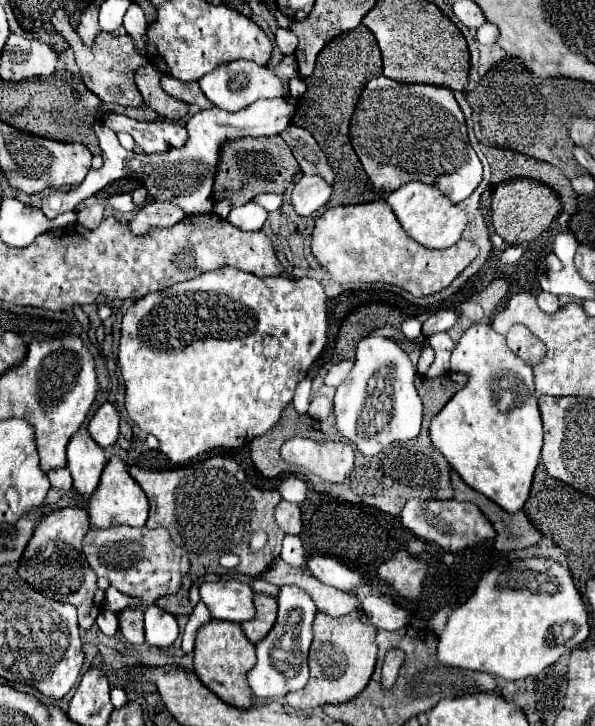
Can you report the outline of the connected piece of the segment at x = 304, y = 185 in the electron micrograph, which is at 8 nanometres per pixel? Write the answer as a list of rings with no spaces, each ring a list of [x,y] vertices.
[[[304,174],[300,182],[296,182],[294,186],[292,204],[300,216],[312,216],[314,212],[326,206],[330,196],[332,196],[332,186],[326,180]]]

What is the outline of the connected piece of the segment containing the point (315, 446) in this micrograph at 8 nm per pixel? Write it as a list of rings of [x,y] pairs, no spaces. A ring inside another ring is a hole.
[[[292,438],[282,446],[288,464],[304,466],[328,482],[342,482],[354,464],[354,446],[348,442],[314,442]]]

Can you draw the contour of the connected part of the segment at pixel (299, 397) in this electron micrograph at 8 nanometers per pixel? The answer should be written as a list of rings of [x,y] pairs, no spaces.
[[[304,378],[298,388],[296,388],[296,394],[294,394],[294,410],[304,416],[308,412],[308,404],[310,404],[310,378]]]

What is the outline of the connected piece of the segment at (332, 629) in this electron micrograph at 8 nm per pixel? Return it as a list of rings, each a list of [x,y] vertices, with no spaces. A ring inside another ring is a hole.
[[[354,610],[344,618],[332,620],[317,612],[314,620],[314,640],[310,646],[310,680],[302,690],[286,694],[286,702],[298,710],[312,710],[322,704],[348,702],[364,690],[376,664],[376,628],[368,622],[364,610]]]

